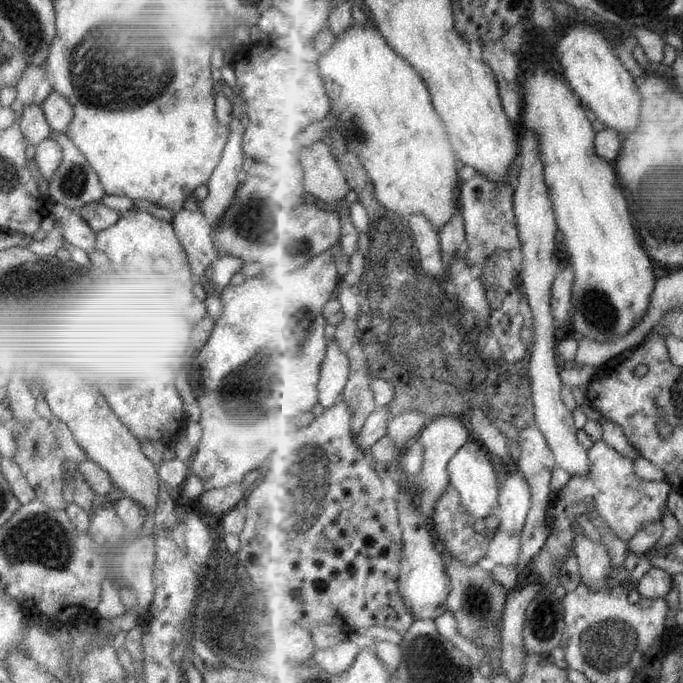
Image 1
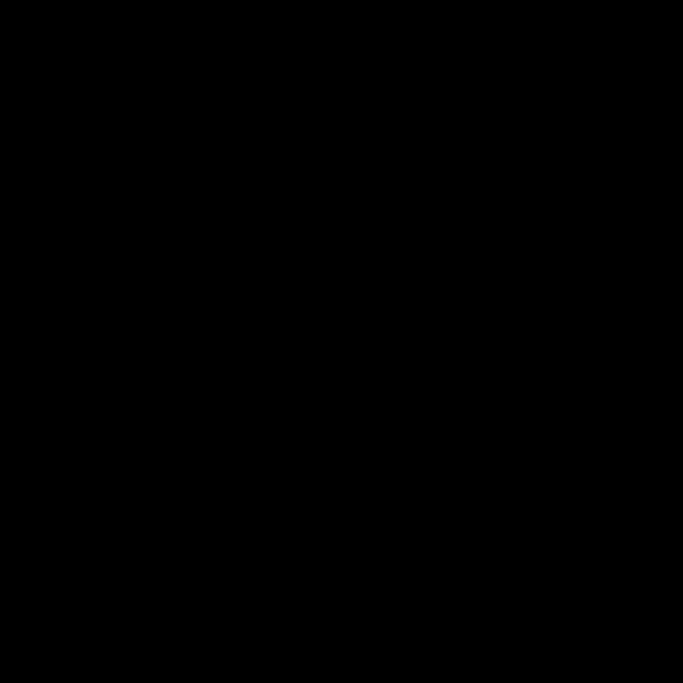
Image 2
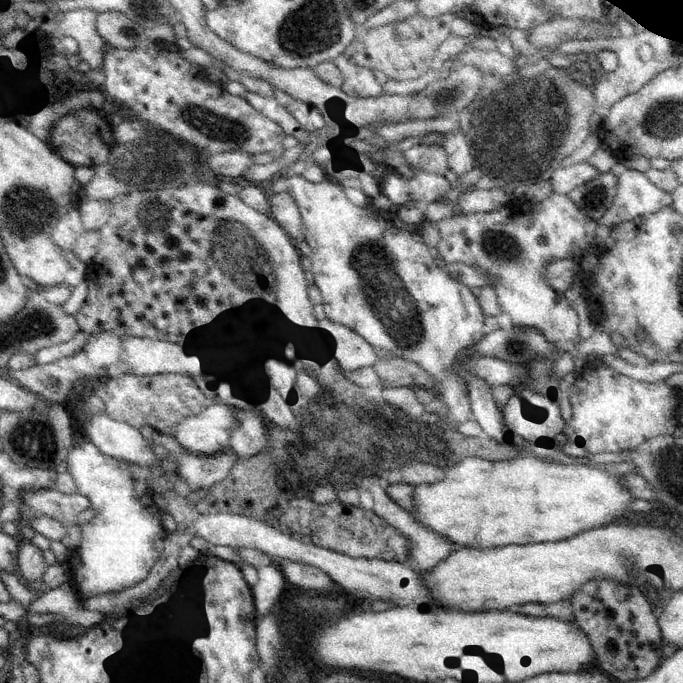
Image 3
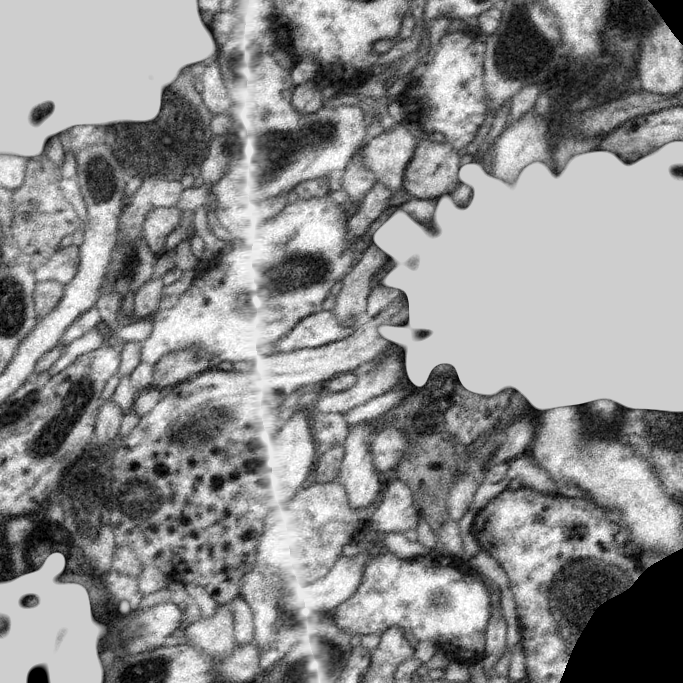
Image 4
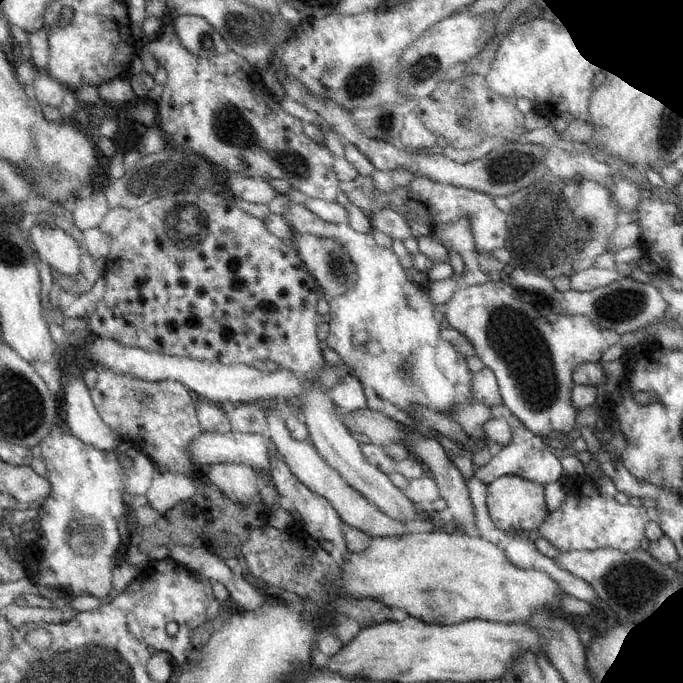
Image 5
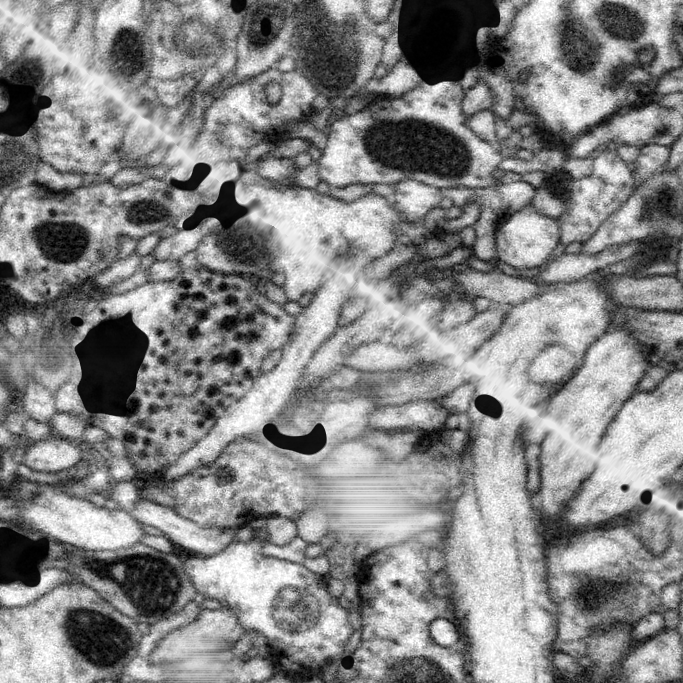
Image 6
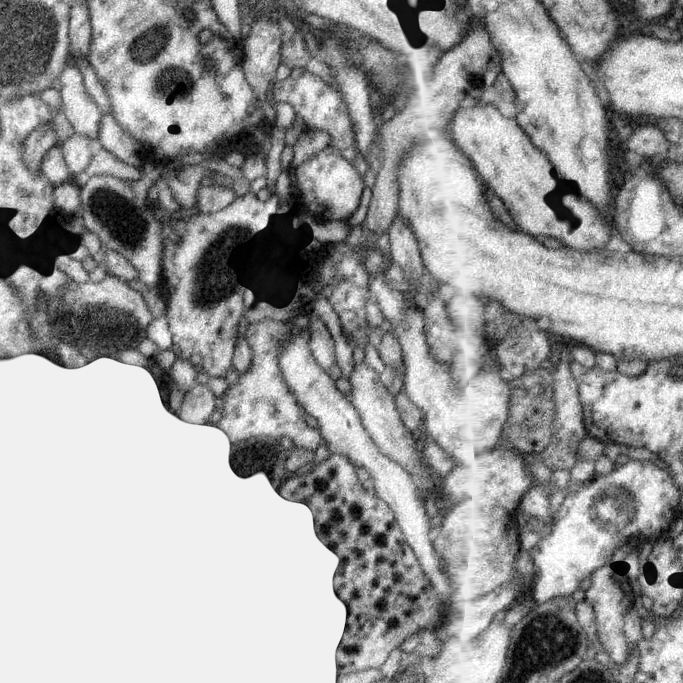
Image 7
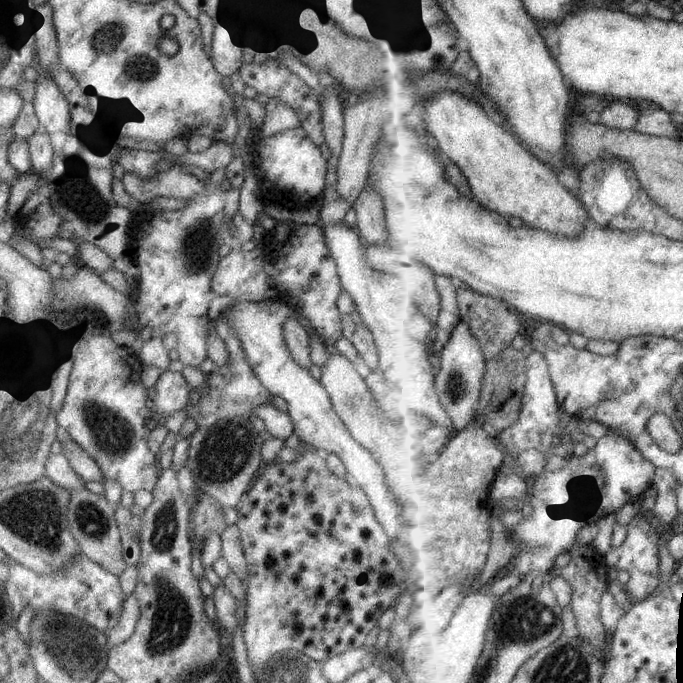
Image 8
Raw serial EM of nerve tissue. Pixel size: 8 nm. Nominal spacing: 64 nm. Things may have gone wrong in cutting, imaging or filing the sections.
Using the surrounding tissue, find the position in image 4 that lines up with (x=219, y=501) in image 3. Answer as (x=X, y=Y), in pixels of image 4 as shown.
(x=430, y=497)

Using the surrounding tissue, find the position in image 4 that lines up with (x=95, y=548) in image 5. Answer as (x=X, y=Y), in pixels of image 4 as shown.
(x=454, y=591)

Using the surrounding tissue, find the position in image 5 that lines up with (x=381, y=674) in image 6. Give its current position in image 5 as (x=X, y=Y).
(x=87, y=643)

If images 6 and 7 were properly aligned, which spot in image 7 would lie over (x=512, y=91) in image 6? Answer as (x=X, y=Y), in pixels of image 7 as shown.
(x=189, y=161)

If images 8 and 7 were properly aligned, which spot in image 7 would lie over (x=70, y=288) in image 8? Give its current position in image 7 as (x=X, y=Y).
(x=101, y=300)

